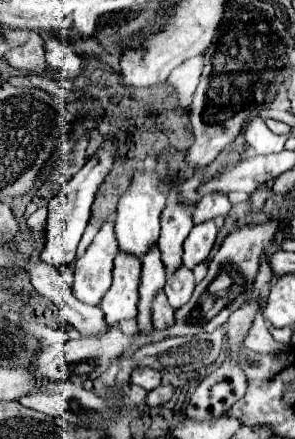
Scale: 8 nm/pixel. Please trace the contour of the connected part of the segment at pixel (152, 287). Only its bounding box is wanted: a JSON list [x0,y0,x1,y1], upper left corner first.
[138,247,166,331]

